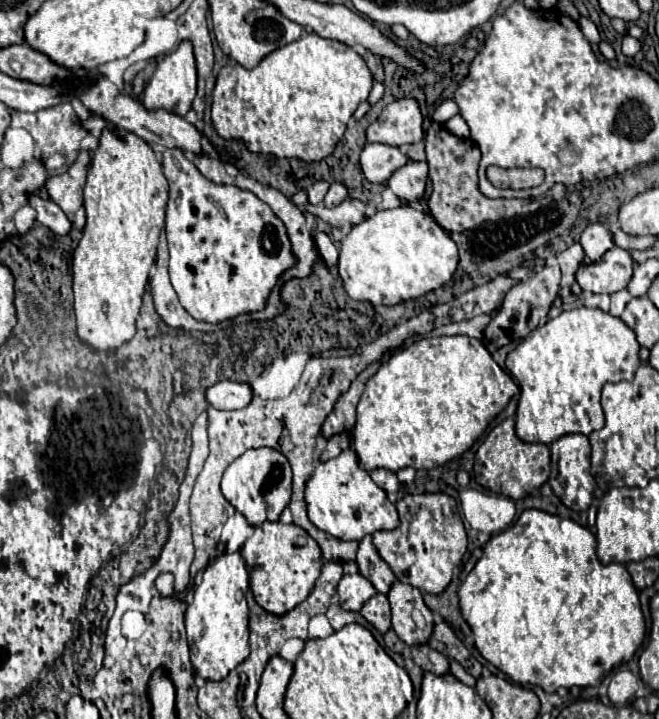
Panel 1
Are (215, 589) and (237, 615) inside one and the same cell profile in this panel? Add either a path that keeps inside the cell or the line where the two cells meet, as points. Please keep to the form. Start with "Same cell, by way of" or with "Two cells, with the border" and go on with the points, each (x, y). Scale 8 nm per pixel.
Same cell, by way of (223, 603)

